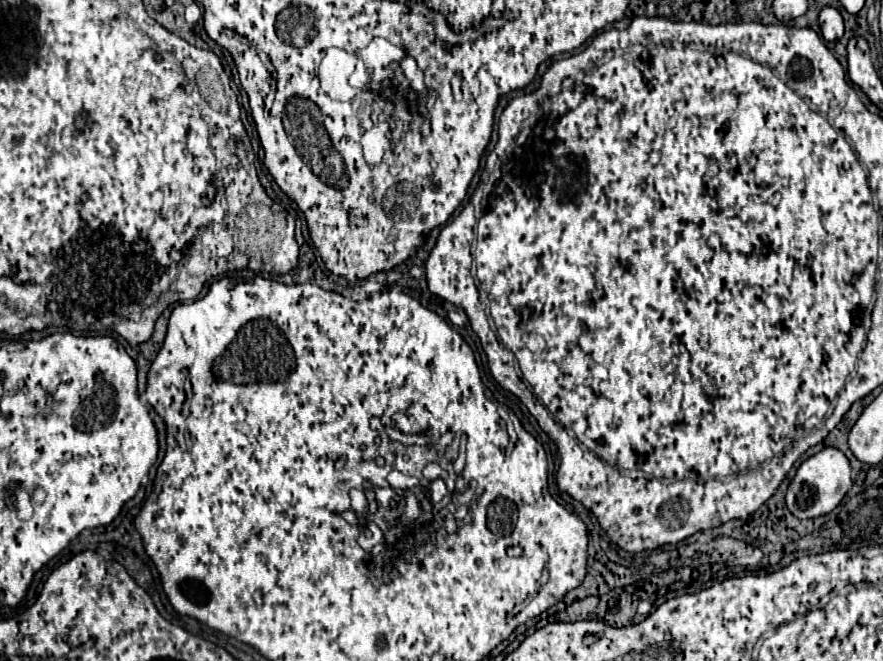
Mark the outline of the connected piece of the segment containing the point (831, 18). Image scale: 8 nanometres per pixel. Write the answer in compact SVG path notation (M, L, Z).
M823 7L819 13L821 35L825 41L837 41L843 37L843 17L835 7Z

